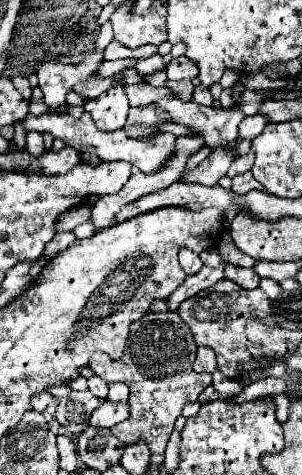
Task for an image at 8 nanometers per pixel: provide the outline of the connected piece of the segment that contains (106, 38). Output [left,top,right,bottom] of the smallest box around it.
[37,21,113,105]

